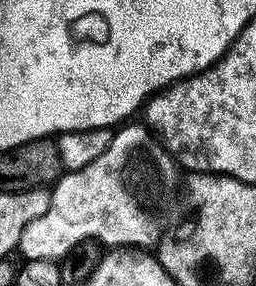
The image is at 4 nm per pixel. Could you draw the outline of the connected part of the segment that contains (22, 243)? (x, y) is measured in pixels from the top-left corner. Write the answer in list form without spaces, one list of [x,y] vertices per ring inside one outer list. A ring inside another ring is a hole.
[[[135,121],[127,122],[125,125],[119,126],[114,131],[112,137],[112,145],[108,145],[108,149],[104,153],[100,153],[100,157],[96,157],[96,161],[90,162],[89,165],[84,165],[84,169],[76,169],[75,171],[66,171],[62,174],[58,182],[53,184],[50,191],[50,204],[45,213],[40,213],[40,217],[36,217],[36,221],[31,221],[30,224],[24,225],[24,233],[20,233],[20,241],[18,242],[16,251],[17,254],[22,254],[23,260],[28,259],[53,259],[61,261],[65,259],[69,251],[73,251],[76,245],[80,245],[86,239],[93,239],[99,244],[105,245],[110,249],[150,249],[157,244],[158,240],[163,238],[166,227],[166,210],[174,203],[174,194],[179,194],[180,191],[180,174],[179,168],[176,166],[176,160],[154,135],[149,127],[143,125],[141,122]]]

